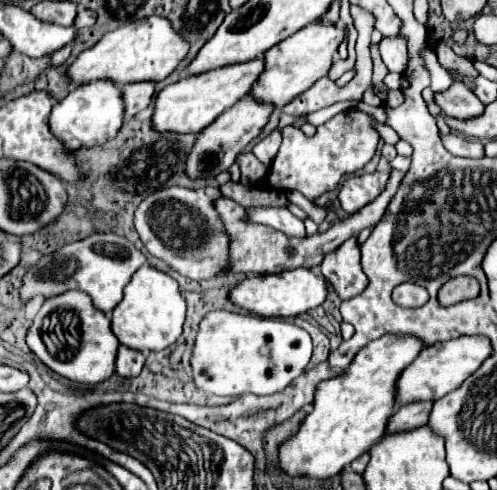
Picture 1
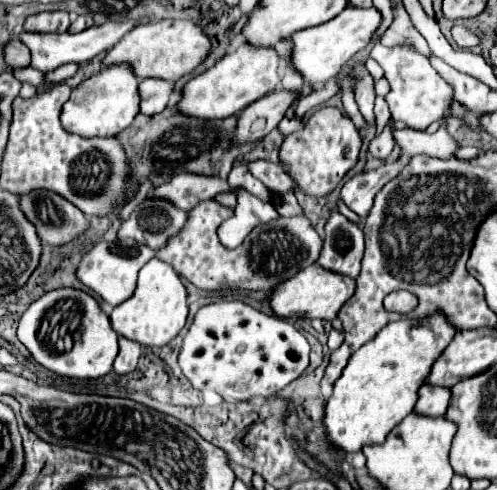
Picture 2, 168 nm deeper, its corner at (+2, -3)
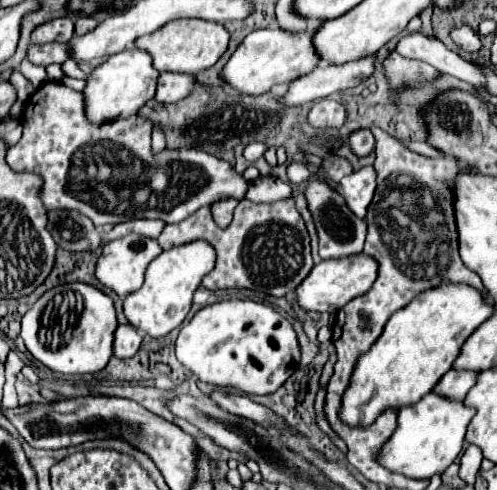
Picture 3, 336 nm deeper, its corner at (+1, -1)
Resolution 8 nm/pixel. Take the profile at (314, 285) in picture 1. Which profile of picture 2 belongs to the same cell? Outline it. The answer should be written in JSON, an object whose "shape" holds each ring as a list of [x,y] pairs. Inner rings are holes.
{"shape":[[[310,265],[304,271],[298,271],[296,277],[286,279],[284,283],[276,285],[268,297],[266,297],[266,305],[282,319],[300,319],[300,317],[310,317],[310,319],[336,319],[340,307],[344,305],[344,301],[348,297],[352,297],[354,293],[354,279],[350,277],[342,277],[338,273],[326,271],[320,265]]]}

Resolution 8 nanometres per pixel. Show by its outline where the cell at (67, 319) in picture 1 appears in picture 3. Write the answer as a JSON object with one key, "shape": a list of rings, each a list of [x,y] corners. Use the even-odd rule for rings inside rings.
{"shape":[[[65,283],[65,285],[57,285],[51,291],[47,291],[25,313],[21,337],[29,353],[37,361],[41,361],[45,367],[49,367],[51,371],[63,373],[63,375],[83,375],[83,373],[97,373],[107,365],[107,361],[113,355],[115,329],[117,329],[117,315],[115,315],[113,299],[109,295],[105,295],[103,291],[87,283]]]}

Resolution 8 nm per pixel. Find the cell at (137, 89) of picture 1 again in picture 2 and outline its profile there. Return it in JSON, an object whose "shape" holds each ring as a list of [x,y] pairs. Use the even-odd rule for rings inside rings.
{"shape":[[[144,79],[140,81],[140,113],[154,115],[168,105],[172,93],[172,83],[164,79]]]}

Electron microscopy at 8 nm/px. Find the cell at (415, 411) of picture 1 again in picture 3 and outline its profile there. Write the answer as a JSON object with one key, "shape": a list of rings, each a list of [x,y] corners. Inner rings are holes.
{"shape":[[[451,369],[443,375],[439,385],[435,387],[435,393],[441,393],[445,397],[463,399],[467,391],[477,383],[479,373],[477,371],[465,371],[465,369]]]}

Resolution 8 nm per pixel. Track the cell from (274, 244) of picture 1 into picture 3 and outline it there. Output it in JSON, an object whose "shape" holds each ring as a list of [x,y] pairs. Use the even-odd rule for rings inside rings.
{"shape":[[[291,197],[273,203],[253,203],[241,199],[233,211],[231,225],[225,229],[215,225],[209,207],[201,207],[197,213],[193,213],[193,217],[167,225],[157,241],[163,249],[171,249],[195,239],[207,239],[217,251],[217,265],[203,279],[203,287],[213,291],[243,287],[263,291],[273,297],[285,297],[289,291],[295,291],[305,275],[309,275],[313,269],[309,233]]]}

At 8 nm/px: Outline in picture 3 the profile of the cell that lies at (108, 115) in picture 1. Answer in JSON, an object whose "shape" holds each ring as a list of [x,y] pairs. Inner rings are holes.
{"shape":[[[131,49],[131,51],[121,51],[117,55],[111,55],[105,63],[93,69],[93,73],[87,79],[87,87],[83,95],[85,95],[89,121],[103,123],[103,121],[129,117],[137,113],[149,99],[155,97],[157,77],[159,71],[153,67],[149,53],[141,49]]]}

